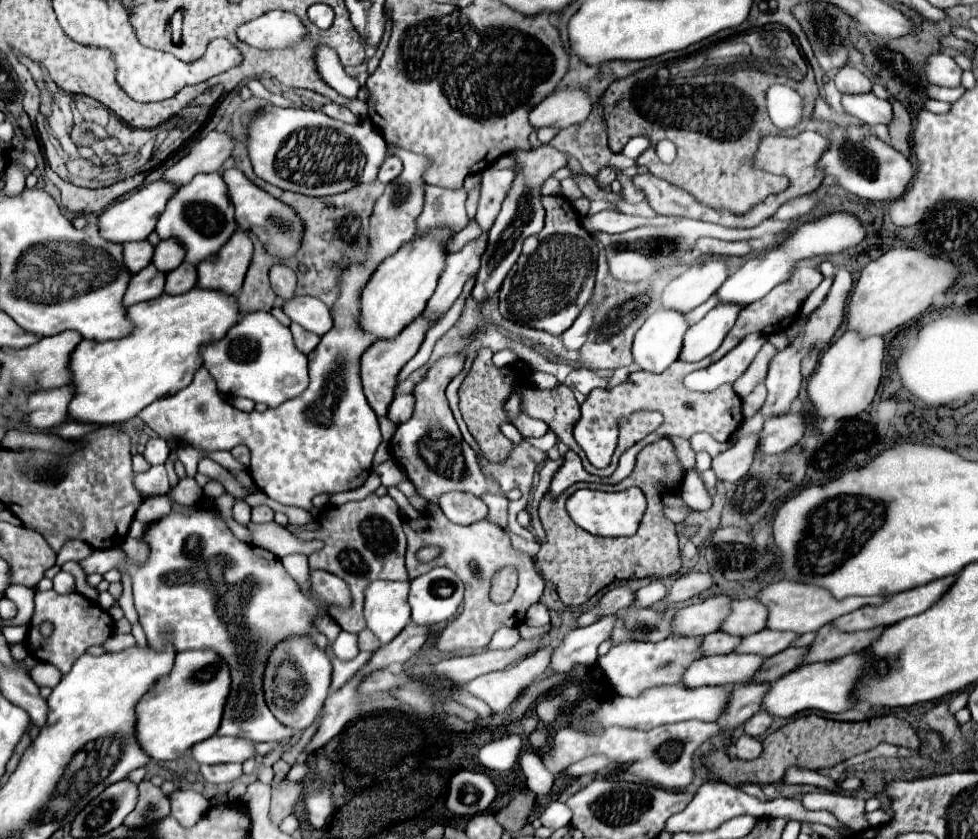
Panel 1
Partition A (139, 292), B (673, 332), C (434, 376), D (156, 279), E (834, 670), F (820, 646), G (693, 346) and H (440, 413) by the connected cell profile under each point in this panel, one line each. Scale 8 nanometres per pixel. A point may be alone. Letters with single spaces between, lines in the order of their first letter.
A D
B
C H
E
F
G

